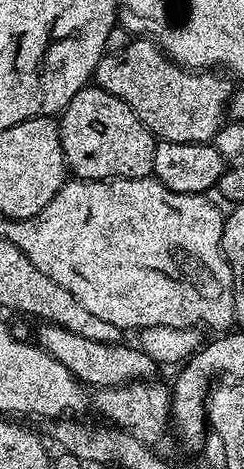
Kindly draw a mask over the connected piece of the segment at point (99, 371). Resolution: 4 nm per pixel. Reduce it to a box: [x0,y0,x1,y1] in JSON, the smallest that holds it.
[36,323,155,390]

